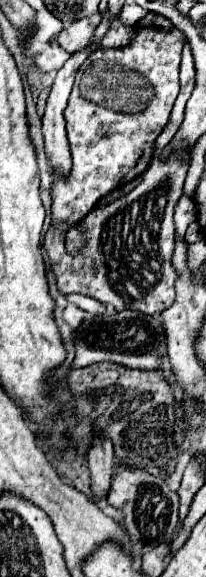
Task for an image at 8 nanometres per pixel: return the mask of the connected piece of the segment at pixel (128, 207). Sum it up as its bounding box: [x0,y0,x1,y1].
[44,151,186,315]

